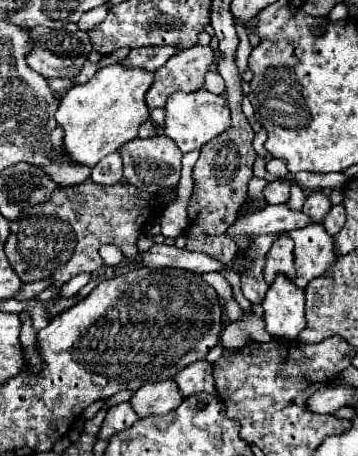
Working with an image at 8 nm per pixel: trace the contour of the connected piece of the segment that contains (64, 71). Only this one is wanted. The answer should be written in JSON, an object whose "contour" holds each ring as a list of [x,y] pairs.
{"contour":[[[37,26],[29,32],[29,42],[31,42],[31,50],[25,56],[29,68],[33,68],[35,72],[43,74],[45,78],[51,76],[61,76],[61,78],[73,78],[77,76],[77,72],[81,70],[83,62],[87,60],[87,54],[91,52],[91,42],[87,32],[69,32],[65,28],[47,28],[47,26]]]}

